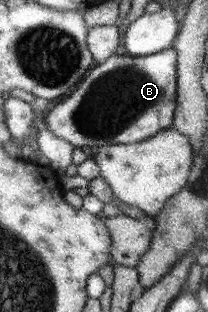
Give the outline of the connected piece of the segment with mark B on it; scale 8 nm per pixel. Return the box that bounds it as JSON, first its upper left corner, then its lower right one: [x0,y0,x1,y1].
[43,47,176,148]

